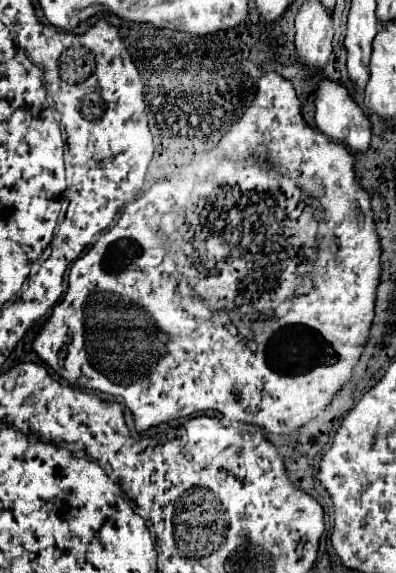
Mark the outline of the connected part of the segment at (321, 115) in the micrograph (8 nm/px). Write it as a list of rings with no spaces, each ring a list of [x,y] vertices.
[[[329,78],[321,80],[315,92],[315,122],[317,128],[329,136],[335,142],[345,142],[353,152],[365,152],[369,148],[369,140],[371,140],[371,120],[365,114],[365,110],[353,100],[353,96],[349,94],[349,90],[339,84],[333,82]]]

